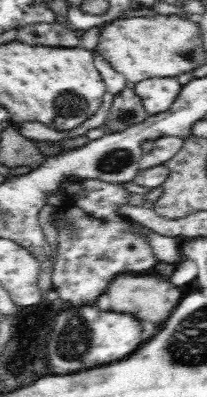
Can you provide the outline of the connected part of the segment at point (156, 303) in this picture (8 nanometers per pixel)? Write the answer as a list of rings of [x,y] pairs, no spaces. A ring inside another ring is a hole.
[[[155,272],[149,274],[126,274],[114,278],[105,290],[110,298],[110,310],[121,314],[129,314],[139,322],[162,322],[168,318],[172,308],[182,298],[180,287],[170,284],[168,278]]]

